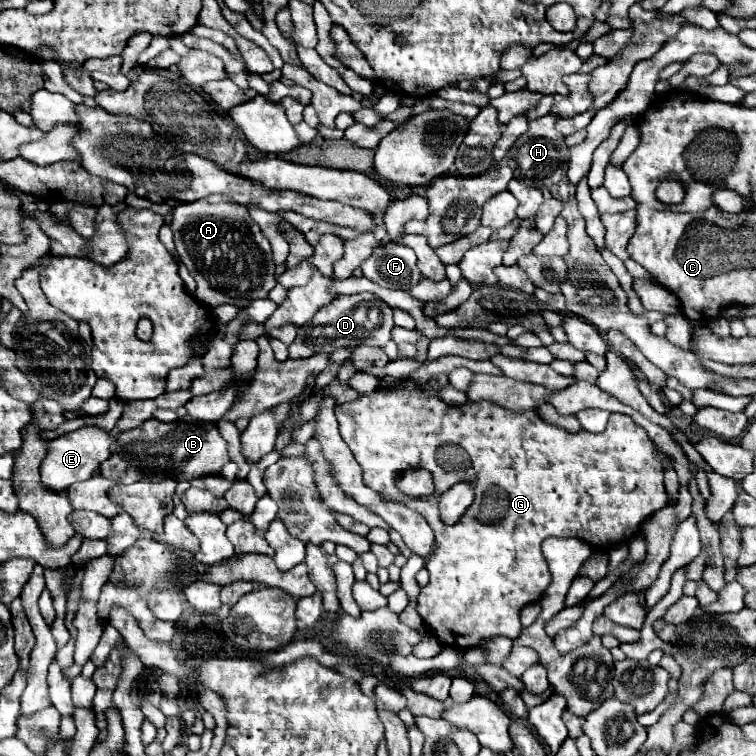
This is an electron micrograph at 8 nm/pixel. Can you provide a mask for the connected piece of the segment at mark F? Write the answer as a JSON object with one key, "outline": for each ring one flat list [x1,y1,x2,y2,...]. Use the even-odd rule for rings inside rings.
{"outline":[[394,242,378,246,360,268,366,278,392,290,410,290,410,286,416,286,422,280,414,250]]}

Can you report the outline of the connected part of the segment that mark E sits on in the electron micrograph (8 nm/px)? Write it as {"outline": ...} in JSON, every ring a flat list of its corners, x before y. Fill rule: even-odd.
{"outline":[[84,426,80,430,74,430,64,436,54,438,54,440,48,440,48,454,40,466,42,484,52,492,64,492,70,484,88,480,92,474,98,472,100,462,110,456,112,442,114,442,114,438,96,426]]}

